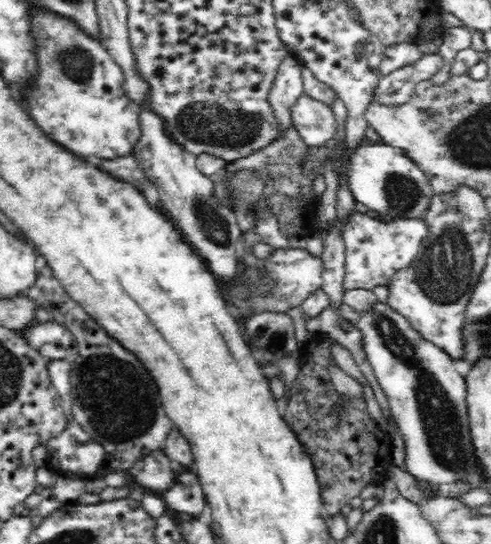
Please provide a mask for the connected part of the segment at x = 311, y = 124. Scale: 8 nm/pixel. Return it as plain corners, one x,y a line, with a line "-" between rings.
301,95
291,107
292,124
306,145
326,147
338,133
338,121
330,105
309,95

